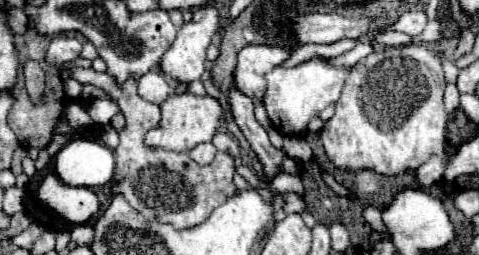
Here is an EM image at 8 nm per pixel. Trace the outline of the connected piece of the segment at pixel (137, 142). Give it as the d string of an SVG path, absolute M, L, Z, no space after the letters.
M75 67L73 79L81 83L89 83L93 87L103 89L117 101L121 113L125 115L125 129L119 133L119 147L115 149L115 175L113 175L113 195L123 195L125 201L143 213L151 221L169 223L175 229L191 229L207 221L213 209L223 205L229 197L237 195L237 187L233 183L233 157L227 153L217 153L215 159L207 167L199 167L189 155L167 151L161 147L149 147L143 143L143 133L157 129L161 123L159 105L153 105L139 97L137 79L129 77L121 85L109 73L97 73L95 69Z

